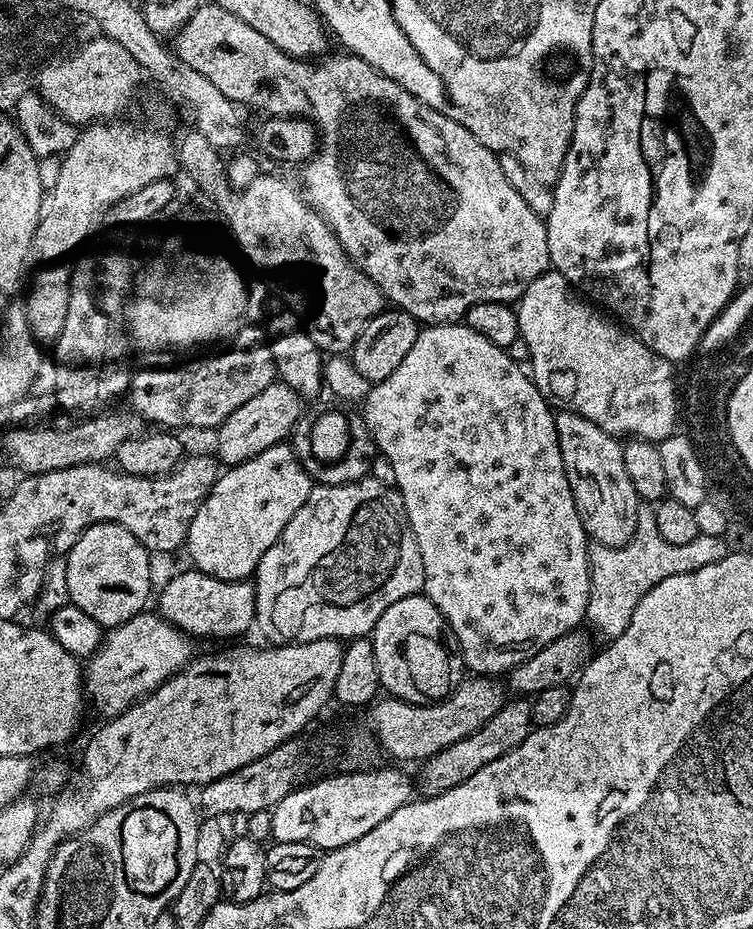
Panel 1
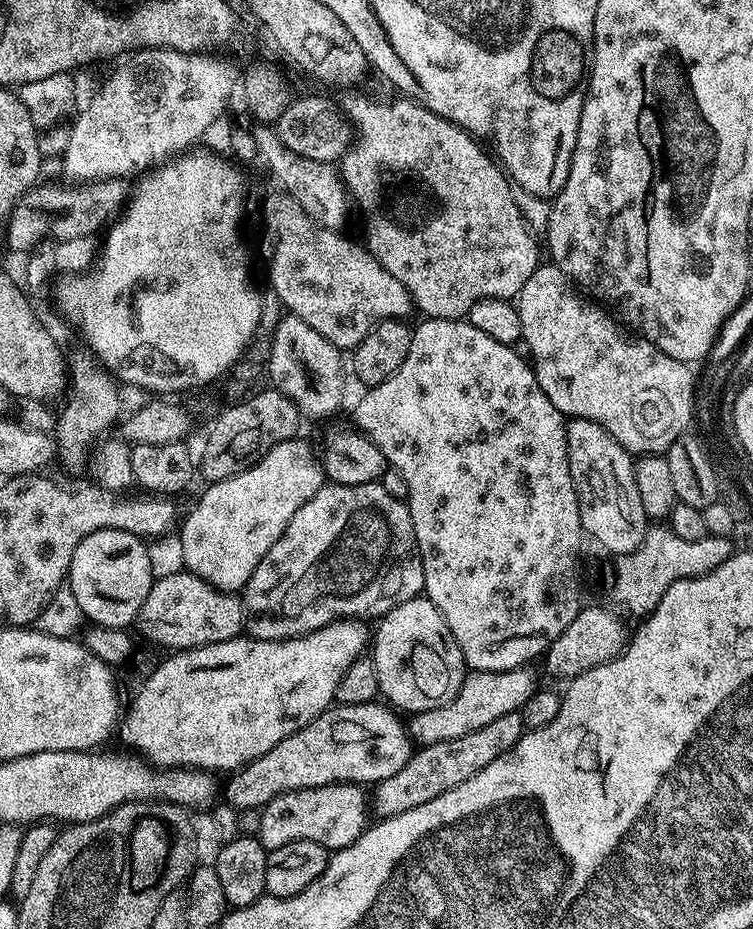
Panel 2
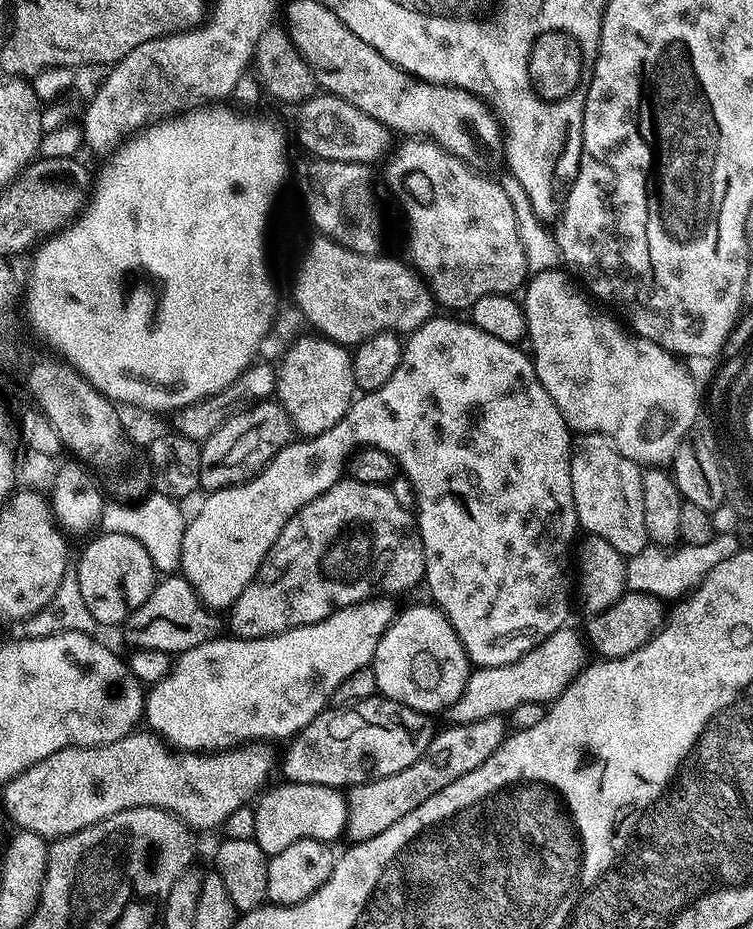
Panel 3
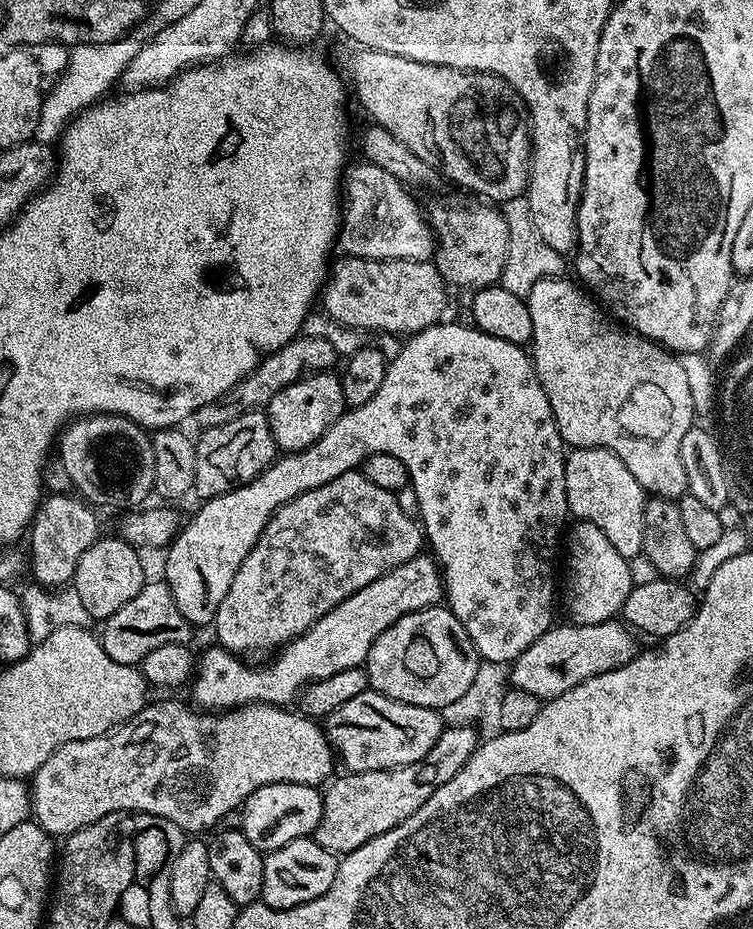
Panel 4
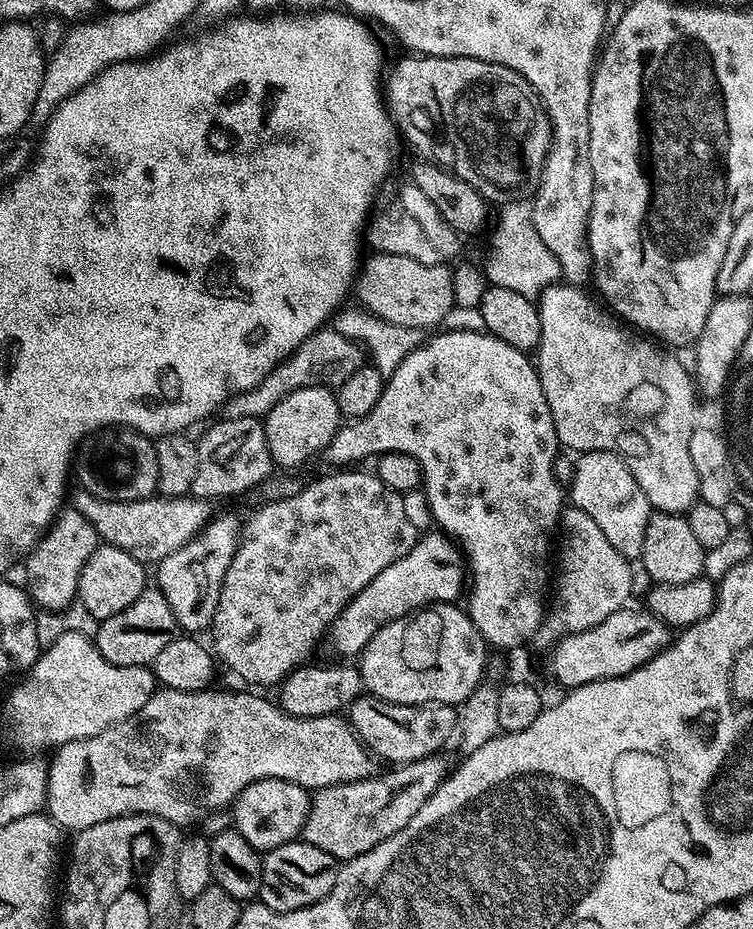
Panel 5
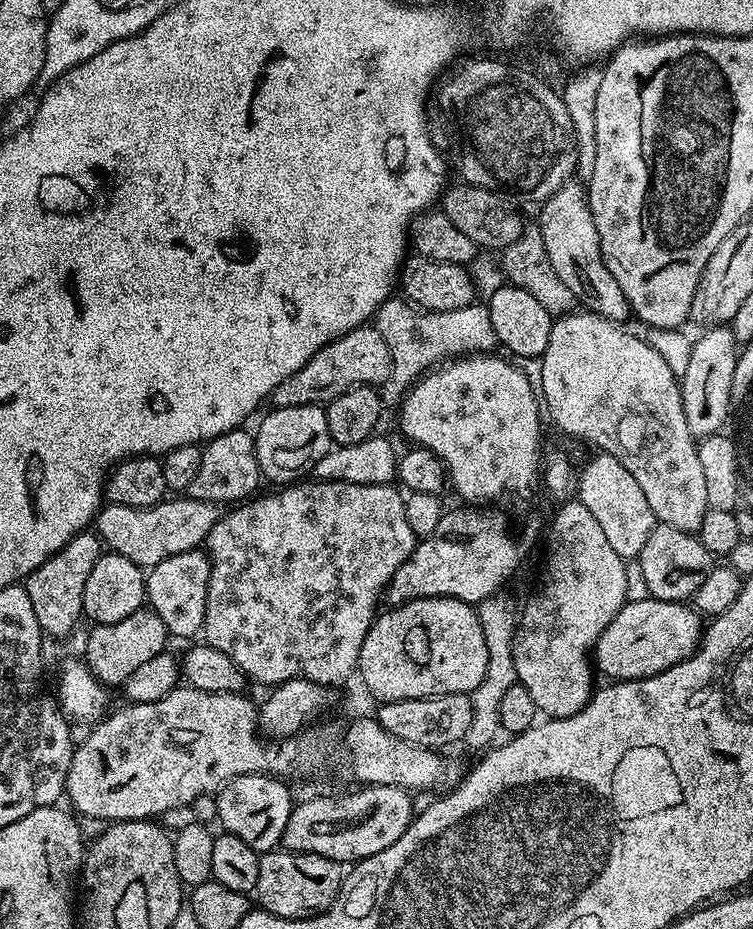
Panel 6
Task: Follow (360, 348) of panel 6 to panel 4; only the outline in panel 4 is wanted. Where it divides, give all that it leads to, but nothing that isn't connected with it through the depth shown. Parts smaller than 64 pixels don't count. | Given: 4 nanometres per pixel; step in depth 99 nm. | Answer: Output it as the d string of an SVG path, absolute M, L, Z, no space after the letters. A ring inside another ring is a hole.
M301 334L292 343L282 346L277 352L267 356L251 374L239 380L234 386L230 386L226 394L214 398L214 402L206 402L206 406L197 410L195 423L200 423L201 429L226 426L226 422L234 422L234 418L242 414L267 409L274 394L278 394L278 390L286 390L286 386L298 382L303 376L313 376L315 372L335 369L336 361L338 361L337 352L325 338Z

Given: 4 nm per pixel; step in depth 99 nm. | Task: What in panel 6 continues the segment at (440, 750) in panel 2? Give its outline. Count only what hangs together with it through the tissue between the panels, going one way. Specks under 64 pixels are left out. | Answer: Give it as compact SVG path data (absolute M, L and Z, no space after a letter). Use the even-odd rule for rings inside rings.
M369 784L357 787L357 792L348 792L345 796L312 796L293 807L290 822L286 822L286 830L282 830L280 844L285 852L305 852L318 854L322 858L341 862L359 862L386 850L386 846L394 846L402 834L412 824L414 807L409 789L398 786L382 786Z

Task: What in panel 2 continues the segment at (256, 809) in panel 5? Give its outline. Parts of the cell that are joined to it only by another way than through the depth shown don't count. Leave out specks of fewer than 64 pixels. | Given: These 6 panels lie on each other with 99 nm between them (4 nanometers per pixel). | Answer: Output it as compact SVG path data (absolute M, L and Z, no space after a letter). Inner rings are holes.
M327 784L283 792L259 809L261 830L258 839L262 847L269 850L299 840L318 842L323 848L339 850L354 843L364 831L364 808L366 812L366 792L358 784Z

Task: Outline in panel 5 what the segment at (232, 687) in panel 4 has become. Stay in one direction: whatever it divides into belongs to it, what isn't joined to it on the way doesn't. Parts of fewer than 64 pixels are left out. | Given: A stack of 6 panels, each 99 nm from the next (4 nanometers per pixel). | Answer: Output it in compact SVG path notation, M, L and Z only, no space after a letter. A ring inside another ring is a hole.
M425 531L409 552L390 562L390 566L386 566L386 570L382 570L378 578L371 580L340 611L331 626L330 640L332 636L333 646L344 655L341 657L359 657L370 638L374 638L374 634L382 626L415 612L417 608L459 601L460 591L462 596L465 588L466 560L461 549L443 531Z

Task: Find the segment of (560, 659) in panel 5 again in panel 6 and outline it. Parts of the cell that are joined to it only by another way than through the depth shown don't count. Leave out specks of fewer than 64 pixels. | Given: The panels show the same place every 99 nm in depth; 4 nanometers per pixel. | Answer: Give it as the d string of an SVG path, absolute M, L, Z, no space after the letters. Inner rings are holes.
M651 598L642 602L629 600L597 638L594 668L612 682L650 678L692 655L700 645L701 635L702 617L687 603Z

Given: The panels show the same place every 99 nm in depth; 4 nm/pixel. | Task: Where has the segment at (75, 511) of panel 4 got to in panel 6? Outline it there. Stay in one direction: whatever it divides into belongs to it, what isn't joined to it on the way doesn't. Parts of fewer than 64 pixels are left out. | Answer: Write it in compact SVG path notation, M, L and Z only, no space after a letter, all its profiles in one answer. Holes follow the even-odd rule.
M92 530L79 532L23 581L22 586L26 594L30 594L30 603L34 606L41 633L52 638L64 638L82 620L86 578L90 578L90 570L101 554L102 541L97 533Z

